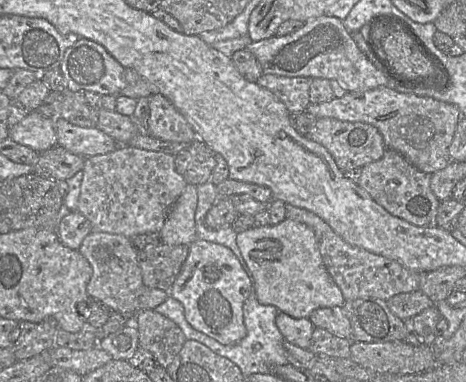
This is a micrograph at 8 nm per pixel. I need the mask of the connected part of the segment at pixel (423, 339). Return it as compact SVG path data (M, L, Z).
M436 305L404 321L405 340L414 346L433 346L437 342L436 325L441 319Z

